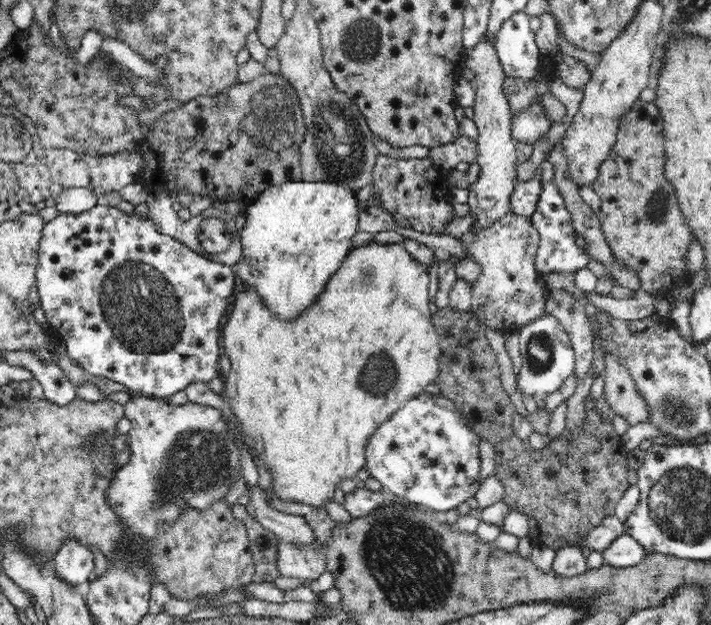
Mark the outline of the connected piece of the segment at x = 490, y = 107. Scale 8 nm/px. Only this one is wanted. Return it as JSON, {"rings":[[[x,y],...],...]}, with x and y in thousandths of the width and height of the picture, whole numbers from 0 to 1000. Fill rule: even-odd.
{"rings":[[[686,56],[678,58],[675,67],[667,77],[651,80],[650,104],[662,109],[668,118],[665,136],[668,139],[669,157],[665,162],[665,192],[672,206],[671,254],[669,261],[675,267],[671,290],[660,298],[658,330],[660,344],[667,344],[667,365],[664,373],[672,368],[685,368],[685,362],[693,362],[712,342],[720,341],[717,331],[717,315],[726,294],[726,269],[731,266],[726,248],[726,226],[717,218],[717,171],[712,155],[706,149],[706,133],[712,123],[709,107],[702,98],[695,64]]]}

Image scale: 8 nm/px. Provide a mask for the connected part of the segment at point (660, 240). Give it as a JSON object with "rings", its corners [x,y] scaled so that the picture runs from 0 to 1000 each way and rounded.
{"rings":[[[897,157],[873,186],[872,194],[866,227],[857,251],[845,262],[841,285],[833,294],[845,325],[842,355],[865,416],[892,430],[903,453],[902,462],[932,474],[945,461],[947,450],[962,438],[965,405],[975,374],[955,336],[948,299],[937,286],[934,194],[925,171],[920,163],[906,163]]]}

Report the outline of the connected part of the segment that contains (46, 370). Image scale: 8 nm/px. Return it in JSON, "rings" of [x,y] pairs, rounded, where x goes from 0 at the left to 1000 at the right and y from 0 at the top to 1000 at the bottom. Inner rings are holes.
{"rings":[[[39,560],[8,562],[4,574],[17,586],[31,586],[60,618],[60,634],[82,650],[107,637],[107,619],[82,584]]]}

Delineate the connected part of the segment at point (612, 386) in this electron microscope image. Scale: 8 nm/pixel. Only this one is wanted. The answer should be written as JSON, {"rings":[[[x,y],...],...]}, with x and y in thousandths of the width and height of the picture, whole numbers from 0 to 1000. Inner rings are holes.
{"rings":[[[864,568],[859,570],[859,586],[851,590],[848,627],[868,670],[875,669],[876,677],[885,680],[909,675],[914,654],[893,621],[886,597],[876,589],[875,581]]]}

